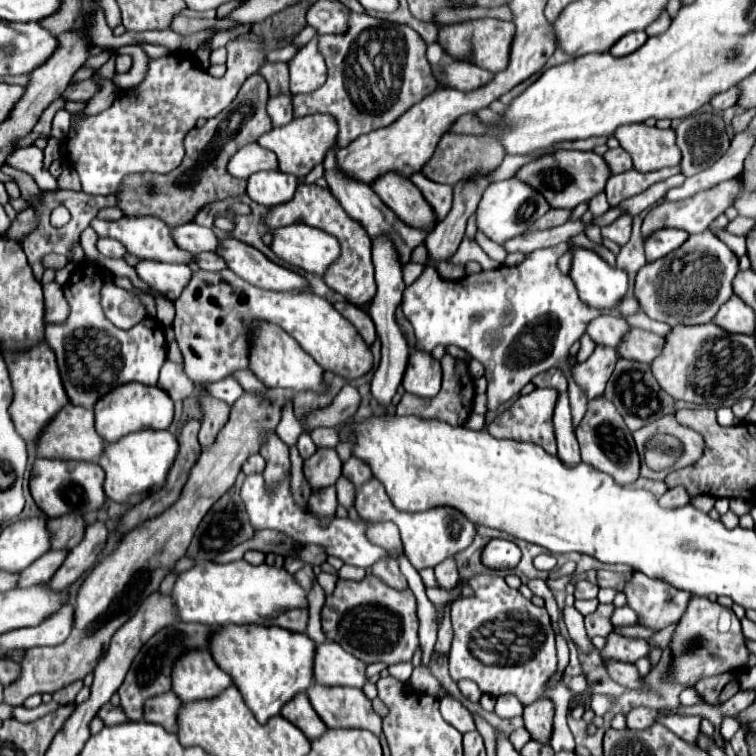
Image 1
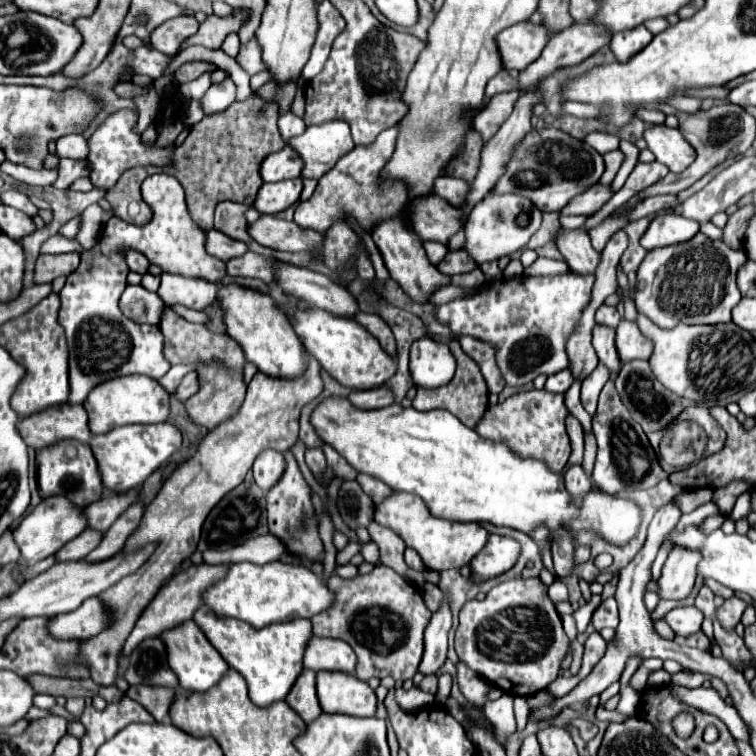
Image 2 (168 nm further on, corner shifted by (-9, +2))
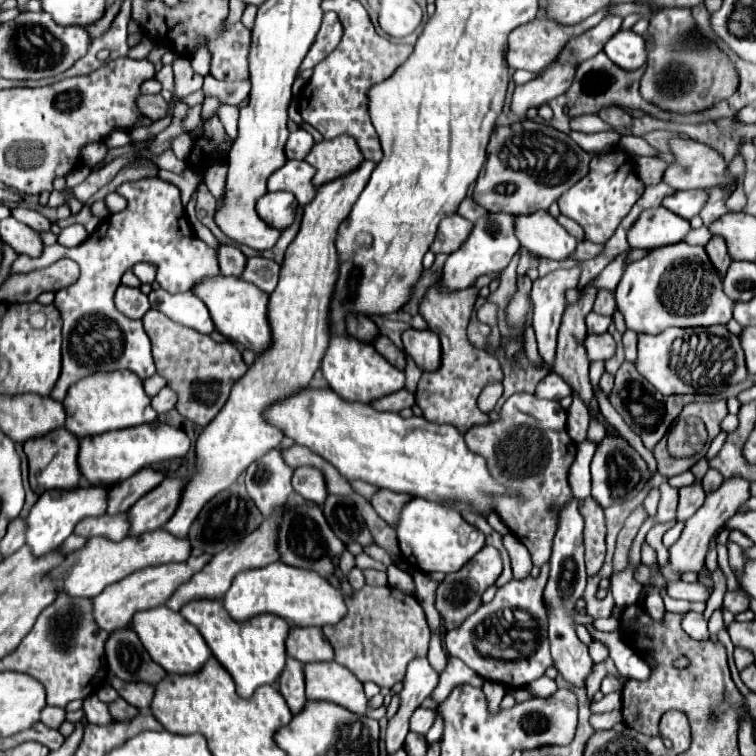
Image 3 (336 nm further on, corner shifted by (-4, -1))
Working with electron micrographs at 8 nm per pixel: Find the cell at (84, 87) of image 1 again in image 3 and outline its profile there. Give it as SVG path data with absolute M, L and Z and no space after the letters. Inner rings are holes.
M156 94L156 96L142 96L138 100L138 108L146 118L156 122L156 120L160 120L160 118L164 118L168 114L170 104L160 94Z

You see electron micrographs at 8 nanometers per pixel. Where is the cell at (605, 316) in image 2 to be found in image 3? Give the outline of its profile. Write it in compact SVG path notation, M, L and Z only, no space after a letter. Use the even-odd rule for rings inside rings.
M598 290L596 302L594 302L594 312L598 312L598 314L606 314L606 316L612 316L614 310L616 310L614 292L612 292L612 290Z

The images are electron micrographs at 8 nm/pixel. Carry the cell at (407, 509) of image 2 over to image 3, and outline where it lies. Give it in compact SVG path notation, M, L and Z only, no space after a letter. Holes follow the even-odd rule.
M412 498L402 514L400 524L396 528L398 544L402 550L404 560L414 566L428 572L458 572L476 552L484 548L484 534L470 526L454 508L438 506L436 502L426 502L424 498Z

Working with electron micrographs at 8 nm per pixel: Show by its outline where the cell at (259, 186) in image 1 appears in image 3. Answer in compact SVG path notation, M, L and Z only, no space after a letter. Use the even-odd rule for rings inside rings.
M268 192L256 204L258 216L276 230L286 230L294 224L298 202L290 192Z

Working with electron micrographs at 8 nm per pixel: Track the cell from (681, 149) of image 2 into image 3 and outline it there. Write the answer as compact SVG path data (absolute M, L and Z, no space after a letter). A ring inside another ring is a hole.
M672 138L670 150L676 158L674 166L668 166L664 174L664 182L674 190L692 190L692 188L714 188L734 186L730 180L726 162L722 154L712 150L710 146L696 142L692 138Z

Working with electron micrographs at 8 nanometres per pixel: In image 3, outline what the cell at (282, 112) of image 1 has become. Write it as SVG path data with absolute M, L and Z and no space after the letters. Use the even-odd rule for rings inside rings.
M298 128L296 132L290 134L290 138L286 142L286 156L290 160L304 160L306 154L312 150L312 146L314 146L312 136L306 130Z

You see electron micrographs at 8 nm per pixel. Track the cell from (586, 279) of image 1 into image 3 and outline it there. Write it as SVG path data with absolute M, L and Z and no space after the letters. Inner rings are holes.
M538 210L538 214L516 216L514 234L518 234L520 246L536 256L550 260L566 260L574 248L576 238L570 236L548 210Z

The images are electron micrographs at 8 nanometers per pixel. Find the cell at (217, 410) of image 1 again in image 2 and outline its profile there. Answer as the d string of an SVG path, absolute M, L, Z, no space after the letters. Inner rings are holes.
M165 307L165 313L161 317L159 329L165 335L165 357L171 365L177 363L195 363L199 361L199 377L201 377L201 389L191 399L185 401L189 417L197 423L213 431L217 425L225 423L233 415L237 415L243 399L245 399L245 383L243 383L243 365L245 355L237 341L233 341L229 335L217 335L209 331L205 325L189 323L183 317L175 315L169 307Z

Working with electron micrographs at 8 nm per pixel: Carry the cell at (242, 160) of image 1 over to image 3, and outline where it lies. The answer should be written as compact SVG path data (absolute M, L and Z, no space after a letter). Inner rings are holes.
M288 160L280 170L276 170L268 180L268 190L278 192L286 190L296 196L300 206L306 206L314 200L316 188L312 184L314 166L304 160Z

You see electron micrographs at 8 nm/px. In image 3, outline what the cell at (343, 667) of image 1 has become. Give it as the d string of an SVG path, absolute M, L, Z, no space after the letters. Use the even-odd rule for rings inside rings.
M290 624L290 638L286 638L286 654L290 658L306 662L334 660L334 650L326 642L320 626L294 626Z

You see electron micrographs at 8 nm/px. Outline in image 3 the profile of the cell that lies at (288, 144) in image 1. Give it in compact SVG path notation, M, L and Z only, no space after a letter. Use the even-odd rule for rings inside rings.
M346 134L314 144L310 154L306 156L306 162L318 170L314 176L316 188L354 172L364 160L366 158L360 154L354 138Z

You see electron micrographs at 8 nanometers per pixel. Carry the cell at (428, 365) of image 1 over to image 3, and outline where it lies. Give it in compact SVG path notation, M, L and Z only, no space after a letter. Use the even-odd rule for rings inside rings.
M408 328L402 332L402 344L404 352L426 372L440 366L440 340L432 330Z

